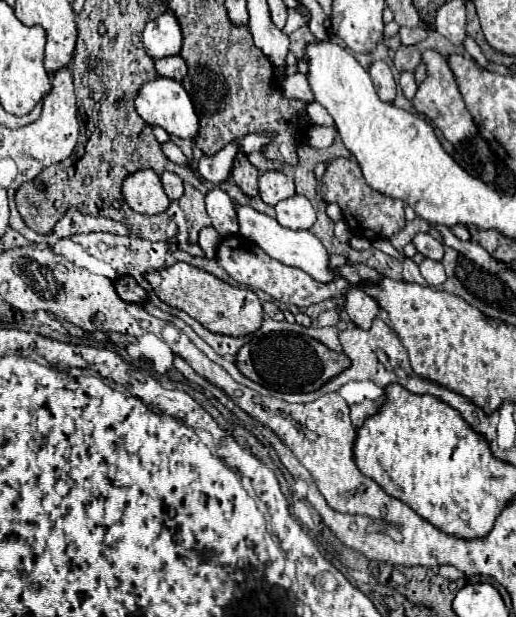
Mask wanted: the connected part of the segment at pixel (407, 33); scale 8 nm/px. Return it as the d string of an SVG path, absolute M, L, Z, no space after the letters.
M402 27L398 35L400 35L402 45L416 45L416 43L420 43L420 41L424 41L428 37L428 31L422 29L422 27L416 27L416 29Z

